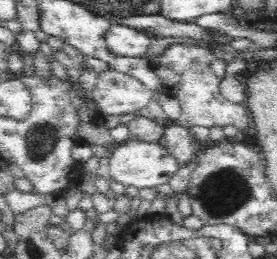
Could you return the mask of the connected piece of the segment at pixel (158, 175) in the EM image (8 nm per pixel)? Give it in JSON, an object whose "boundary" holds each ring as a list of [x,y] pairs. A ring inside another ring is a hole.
{"boundary":[[[130,139],[119,143],[111,153],[108,162],[107,177],[113,184],[136,189],[155,189],[158,185],[168,183],[168,180],[178,171],[174,158],[162,144],[148,143]]]}

